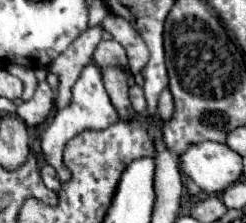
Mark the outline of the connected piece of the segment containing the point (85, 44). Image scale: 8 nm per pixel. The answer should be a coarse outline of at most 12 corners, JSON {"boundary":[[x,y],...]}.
{"boundary":[[103,26],[79,34],[49,70],[59,76],[55,104],[65,108],[81,70],[91,62]]}

